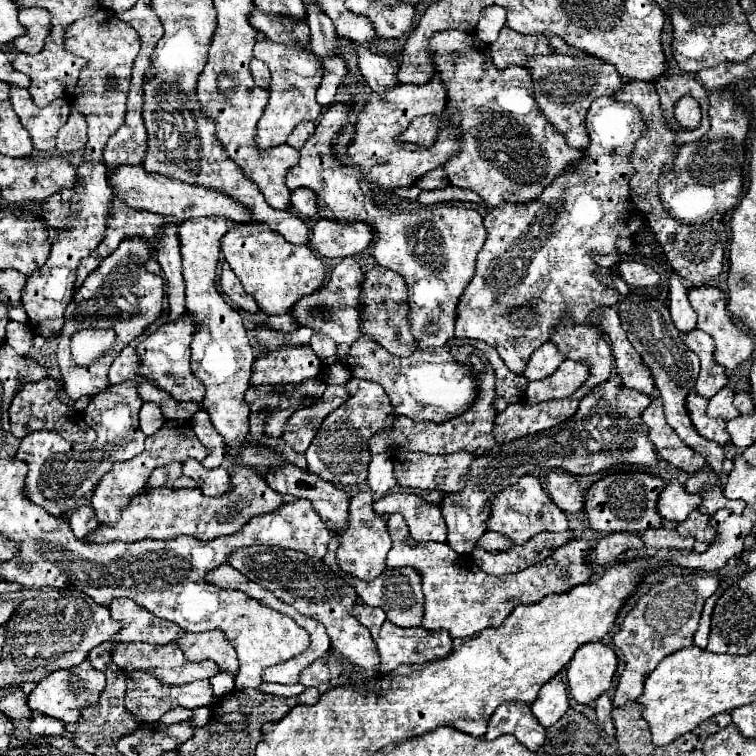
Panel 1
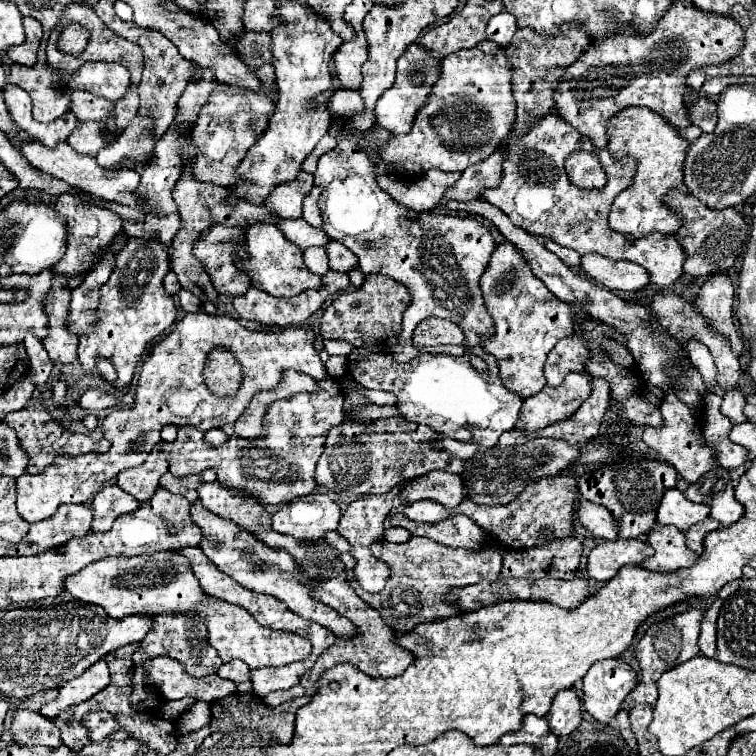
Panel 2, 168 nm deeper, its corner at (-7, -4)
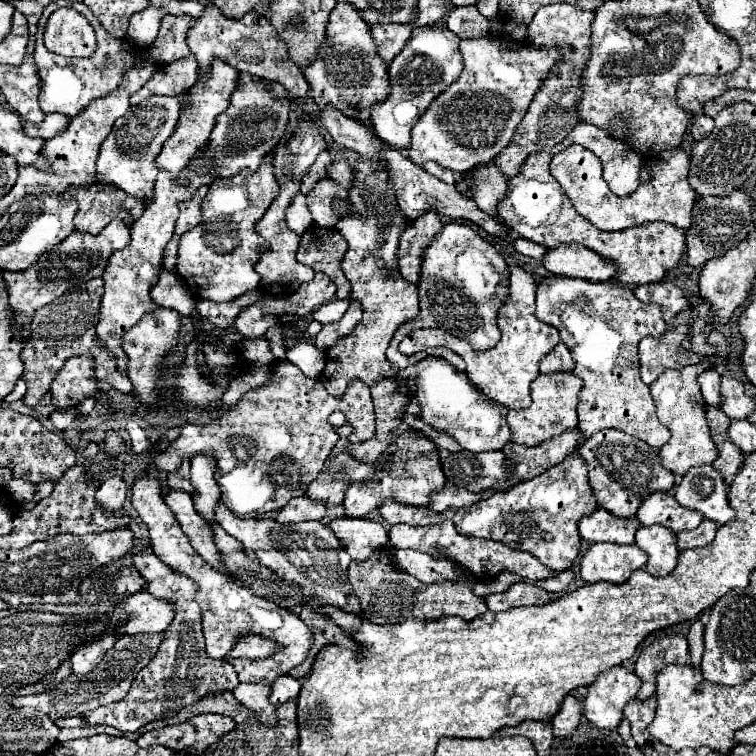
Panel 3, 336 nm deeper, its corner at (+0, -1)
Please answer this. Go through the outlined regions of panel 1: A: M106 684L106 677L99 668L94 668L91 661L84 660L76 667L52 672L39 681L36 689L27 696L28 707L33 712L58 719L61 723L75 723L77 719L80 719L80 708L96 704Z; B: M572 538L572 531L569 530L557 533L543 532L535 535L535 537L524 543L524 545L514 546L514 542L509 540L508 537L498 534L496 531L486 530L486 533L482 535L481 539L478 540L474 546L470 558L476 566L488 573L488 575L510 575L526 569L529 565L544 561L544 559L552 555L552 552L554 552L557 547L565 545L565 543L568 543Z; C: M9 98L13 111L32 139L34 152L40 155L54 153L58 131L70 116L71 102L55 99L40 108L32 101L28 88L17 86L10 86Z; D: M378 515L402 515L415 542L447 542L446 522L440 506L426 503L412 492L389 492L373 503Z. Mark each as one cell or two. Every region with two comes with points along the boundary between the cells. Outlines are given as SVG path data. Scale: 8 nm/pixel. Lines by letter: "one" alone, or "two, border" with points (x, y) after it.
A: one
B: two, border (515, 546), (503, 551), (488, 551), (480, 546), (474, 547)
C: one
D: one

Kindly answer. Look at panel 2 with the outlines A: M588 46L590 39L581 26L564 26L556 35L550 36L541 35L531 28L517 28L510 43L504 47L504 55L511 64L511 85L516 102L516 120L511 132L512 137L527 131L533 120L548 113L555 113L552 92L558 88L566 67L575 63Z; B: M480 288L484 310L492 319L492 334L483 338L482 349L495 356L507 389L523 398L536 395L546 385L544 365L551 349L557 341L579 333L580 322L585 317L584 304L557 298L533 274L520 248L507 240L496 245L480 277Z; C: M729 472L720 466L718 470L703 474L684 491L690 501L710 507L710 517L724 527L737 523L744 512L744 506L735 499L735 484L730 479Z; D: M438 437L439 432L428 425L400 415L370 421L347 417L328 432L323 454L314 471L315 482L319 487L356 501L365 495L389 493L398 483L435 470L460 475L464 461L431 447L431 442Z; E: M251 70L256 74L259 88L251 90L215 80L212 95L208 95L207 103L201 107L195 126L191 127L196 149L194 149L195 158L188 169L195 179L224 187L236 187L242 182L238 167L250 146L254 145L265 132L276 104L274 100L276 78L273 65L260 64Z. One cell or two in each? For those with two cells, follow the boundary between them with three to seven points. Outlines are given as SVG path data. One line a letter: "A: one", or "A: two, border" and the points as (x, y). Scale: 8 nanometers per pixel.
A: one
B: one
C: one
D: one
E: one

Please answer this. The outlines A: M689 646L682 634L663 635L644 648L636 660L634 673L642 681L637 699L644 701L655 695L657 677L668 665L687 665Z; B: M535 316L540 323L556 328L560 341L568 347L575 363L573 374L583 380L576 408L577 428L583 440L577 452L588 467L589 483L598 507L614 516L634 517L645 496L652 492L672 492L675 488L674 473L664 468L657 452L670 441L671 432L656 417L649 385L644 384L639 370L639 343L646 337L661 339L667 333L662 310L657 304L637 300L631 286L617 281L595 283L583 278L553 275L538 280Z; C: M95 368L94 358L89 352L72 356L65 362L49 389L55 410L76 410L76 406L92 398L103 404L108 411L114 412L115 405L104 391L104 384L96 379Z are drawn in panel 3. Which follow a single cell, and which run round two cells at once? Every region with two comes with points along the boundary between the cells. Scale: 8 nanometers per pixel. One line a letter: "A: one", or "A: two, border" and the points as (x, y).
A: one
B: two, border (583, 440), (600, 429), (615, 428), (638, 439), (642, 439), (656, 451)
C: one

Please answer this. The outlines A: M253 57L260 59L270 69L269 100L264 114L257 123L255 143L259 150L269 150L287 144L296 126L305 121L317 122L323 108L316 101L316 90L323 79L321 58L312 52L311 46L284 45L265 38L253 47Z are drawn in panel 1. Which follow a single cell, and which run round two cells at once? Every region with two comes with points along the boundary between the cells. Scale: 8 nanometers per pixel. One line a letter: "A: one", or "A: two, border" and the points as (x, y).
A: one

